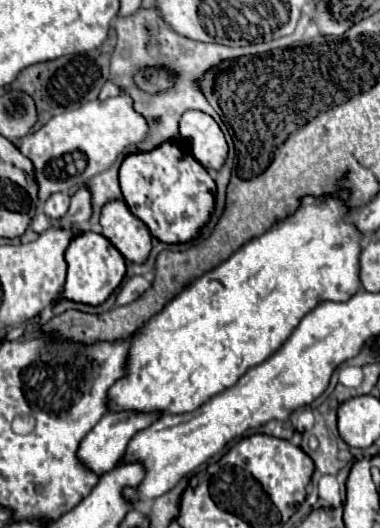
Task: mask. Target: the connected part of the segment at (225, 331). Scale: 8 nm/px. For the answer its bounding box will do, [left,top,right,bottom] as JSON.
[107,198,361,414]

